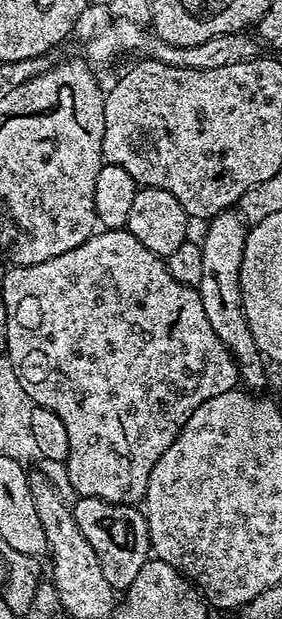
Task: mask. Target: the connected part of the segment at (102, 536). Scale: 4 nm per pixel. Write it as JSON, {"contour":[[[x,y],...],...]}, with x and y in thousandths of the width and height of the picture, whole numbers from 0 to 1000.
{"contour":[[[319,801],[262,806],[252,819],[280,856],[294,856],[294,869],[323,876],[323,889],[337,889],[351,914],[365,914],[365,934],[394,940],[404,953],[461,950],[493,921],[535,903],[511,826],[468,814],[397,814]]]}

